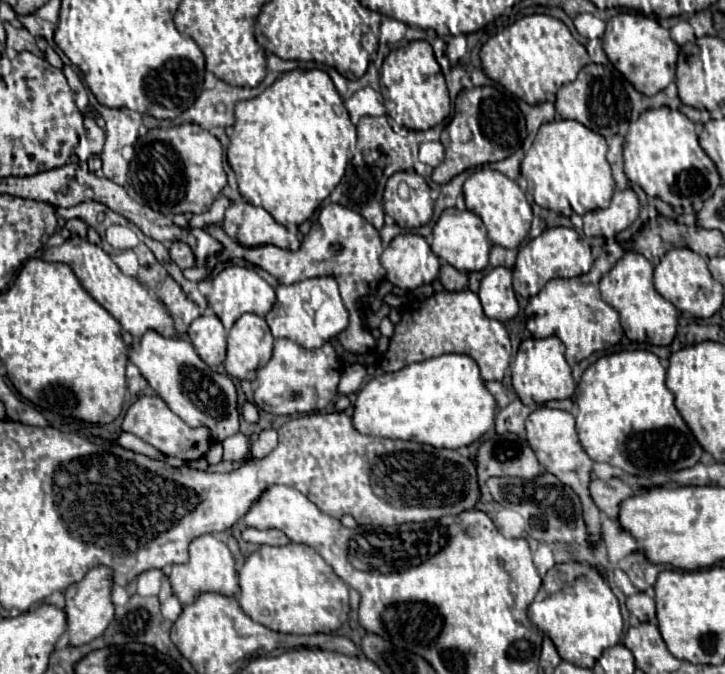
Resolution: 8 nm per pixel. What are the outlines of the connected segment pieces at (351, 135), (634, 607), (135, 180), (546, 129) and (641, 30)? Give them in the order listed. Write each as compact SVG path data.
M295 69L283 73L271 87L253 99L245 99L235 107L235 125L227 159L237 175L241 195L255 207L263 207L273 219L285 225L289 231L307 221L315 209L329 197L329 193L341 181L353 147L357 143L355 127L349 119L344 101L339 97L331 77L319 69Z
M635 593L627 597L629 613L643 623L657 623L655 619L655 601L647 593Z
M197 123L167 129L149 129L135 143L135 157L129 163L129 181L135 193L161 213L203 213L227 185L223 171L223 147L217 137Z
M549 121L543 123L531 149L525 153L521 175L527 179L527 191L537 205L559 213L567 202L571 211L583 215L607 207L615 191L615 181L605 153L605 137L587 129L579 121Z
M619 13L611 17L603 35L603 49L613 67L643 95L655 95L675 79L679 47L669 37L669 29L661 27L653 17L640 13Z

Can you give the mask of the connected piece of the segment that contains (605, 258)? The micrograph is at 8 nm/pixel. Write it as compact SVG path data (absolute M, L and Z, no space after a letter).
M619 243L605 245L587 275L579 275L573 279L551 279L535 297L529 299L529 305L525 307L527 329L533 333L533 337L557 335L565 345L565 357L569 365L583 361L595 351L613 347L623 337L617 311L607 305L599 295L601 275L607 273L623 253L625 251Z

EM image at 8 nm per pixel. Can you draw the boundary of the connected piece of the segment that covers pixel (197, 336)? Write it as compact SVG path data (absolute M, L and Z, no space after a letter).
M201 315L189 325L187 335L193 341L197 355L209 367L217 367L225 361L227 337L225 337L225 327L217 315Z

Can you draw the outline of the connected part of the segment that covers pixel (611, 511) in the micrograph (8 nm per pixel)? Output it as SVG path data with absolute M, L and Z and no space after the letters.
M593 479L591 481L591 497L597 503L597 507L609 517L617 519L619 517L619 507L627 497L633 497L637 491L631 489L627 483L621 479Z

